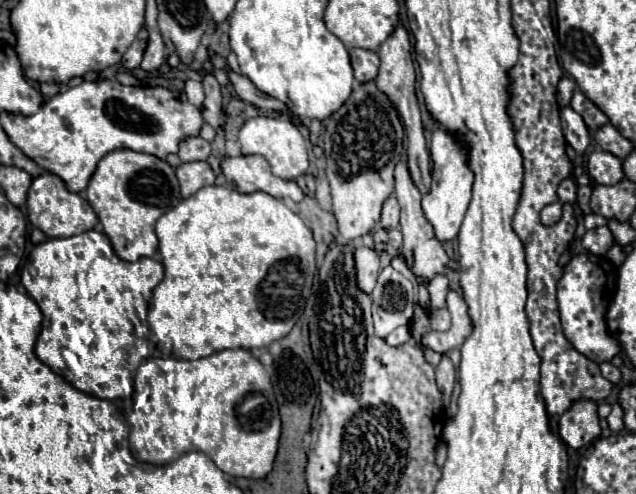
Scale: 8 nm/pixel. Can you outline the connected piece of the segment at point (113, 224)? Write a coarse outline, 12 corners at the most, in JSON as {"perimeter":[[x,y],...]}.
{"perimeter":[[134,150],[98,162],[86,200],[122,260],[158,250],[180,202],[172,166]]}

